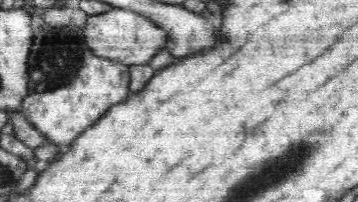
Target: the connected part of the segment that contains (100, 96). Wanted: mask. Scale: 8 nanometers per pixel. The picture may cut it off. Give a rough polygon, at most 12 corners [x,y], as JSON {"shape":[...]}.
{"shape":[[74,25],[33,29],[22,113],[58,146],[128,99]]}

